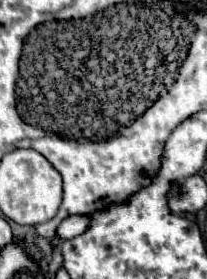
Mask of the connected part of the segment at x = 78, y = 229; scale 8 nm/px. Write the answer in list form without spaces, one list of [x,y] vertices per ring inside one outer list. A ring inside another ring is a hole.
[[[73,215],[63,219],[63,223],[57,227],[57,237],[59,239],[73,239],[77,235],[81,235],[89,225],[89,217],[87,215]]]

